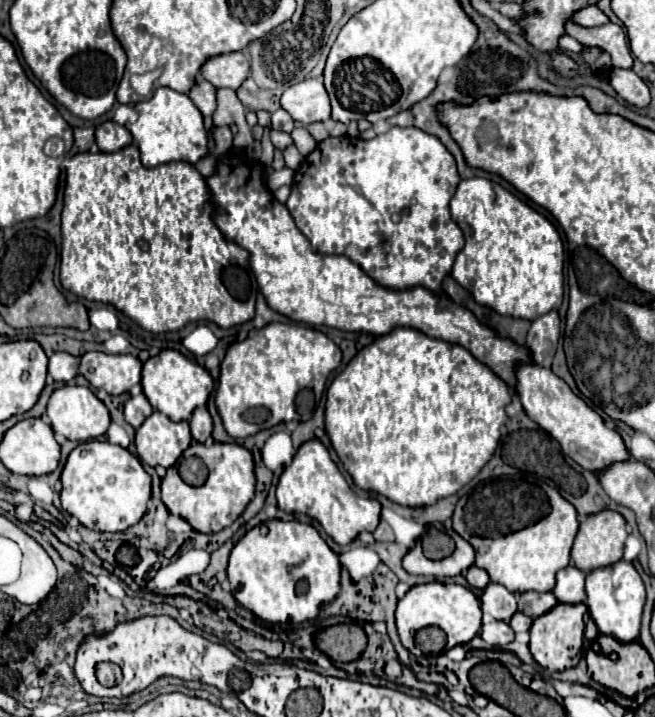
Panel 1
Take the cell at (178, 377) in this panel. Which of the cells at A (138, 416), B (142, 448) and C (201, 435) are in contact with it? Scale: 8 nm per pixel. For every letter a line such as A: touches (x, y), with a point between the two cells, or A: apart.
A: touches (147, 399)
B: touches (169, 417)
C: touches (195, 409)

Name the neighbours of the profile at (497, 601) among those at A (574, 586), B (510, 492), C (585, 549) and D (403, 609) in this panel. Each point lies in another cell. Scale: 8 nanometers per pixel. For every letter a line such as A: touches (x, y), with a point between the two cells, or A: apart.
A: apart
B: touches (505, 587)
C: apart
D: touches (481, 608)

